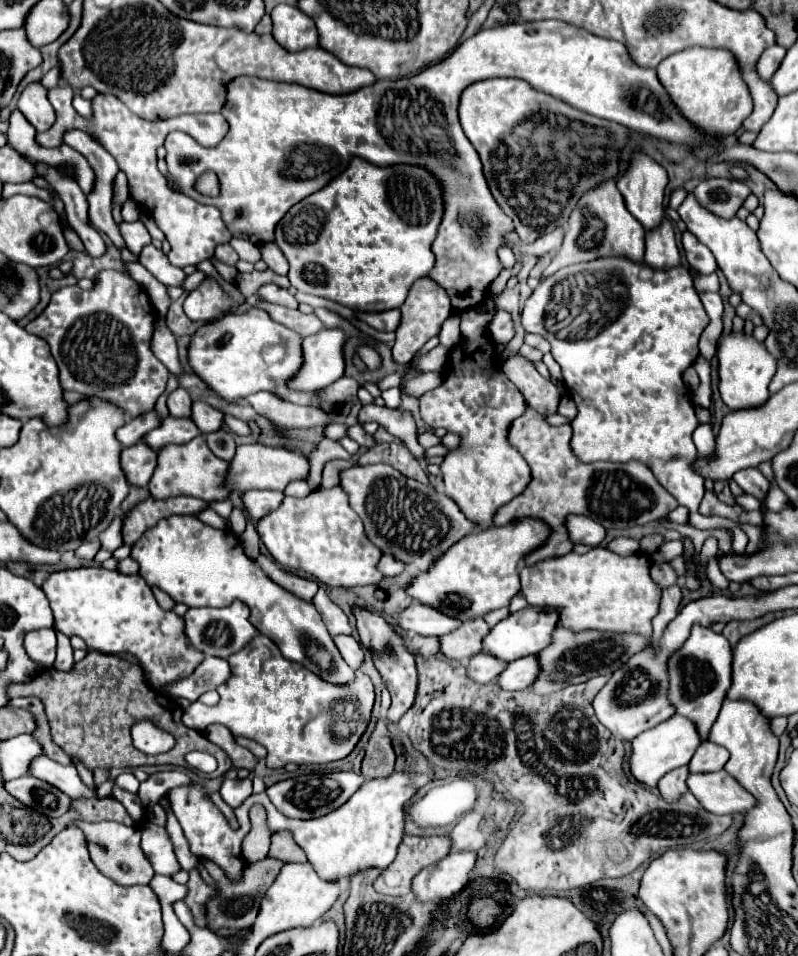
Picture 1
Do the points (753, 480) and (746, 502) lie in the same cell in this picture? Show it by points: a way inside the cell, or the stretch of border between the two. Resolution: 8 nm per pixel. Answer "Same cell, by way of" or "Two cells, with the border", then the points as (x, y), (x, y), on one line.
Two cells, with the border (745, 493), (753, 495), (753, 497), (756, 497), (761, 502), (760, 510)

